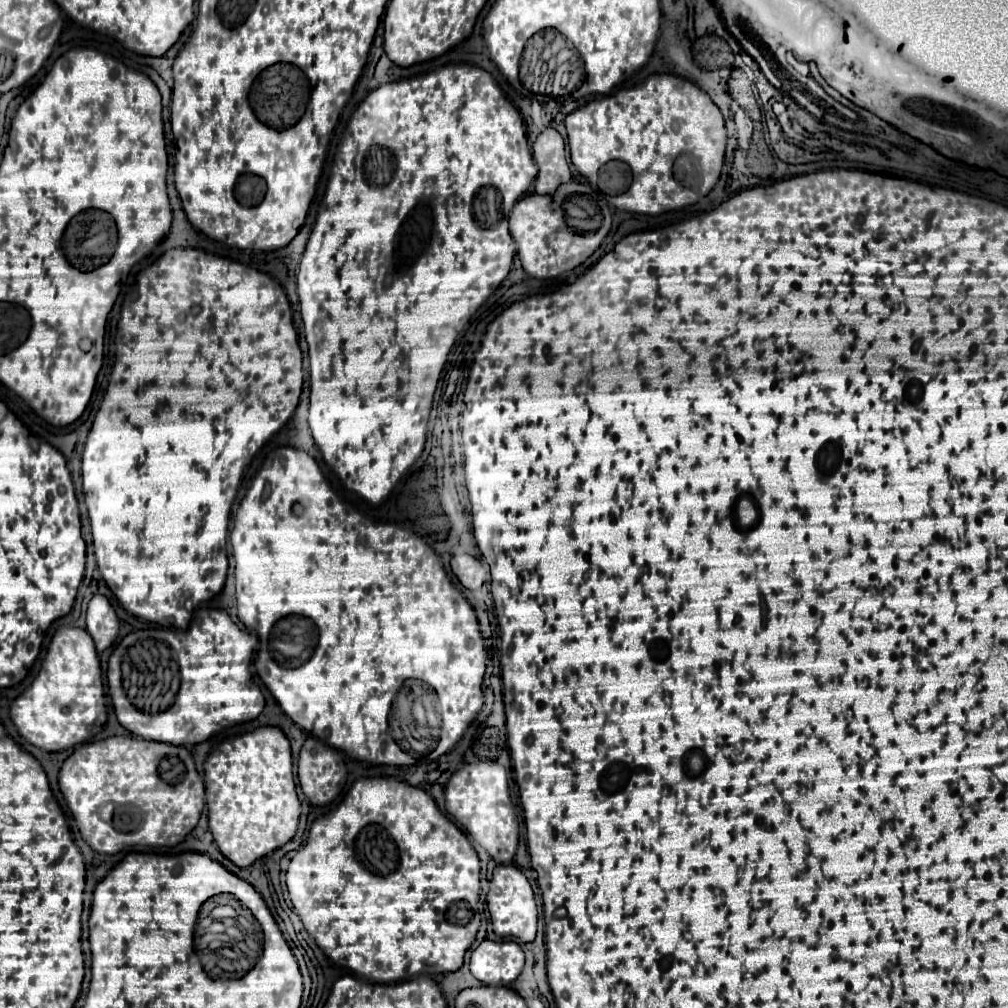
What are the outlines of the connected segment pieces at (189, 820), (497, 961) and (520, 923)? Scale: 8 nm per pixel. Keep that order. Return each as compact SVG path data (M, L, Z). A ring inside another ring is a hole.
M109 737L103 741L83 743L79 745L63 763L59 771L59 787L61 793L75 817L75 823L81 831L83 841L97 853L119 853L125 847L143 845L143 847L173 847L181 843L197 825L201 811L205 807L205 789L203 779L197 783L197 769L191 753L185 747L165 745L157 741L145 741L137 737ZM107 803L115 805L135 805L143 813L141 827L133 833L115 833L115 827L101 819L99 811Z
M485 939L471 953L471 973L483 985L511 985L519 977L523 963L523 951L515 941Z
M497 865L487 893L487 907L491 913L493 931L497 937L513 937L521 943L531 943L537 933L537 903L527 877L515 865Z

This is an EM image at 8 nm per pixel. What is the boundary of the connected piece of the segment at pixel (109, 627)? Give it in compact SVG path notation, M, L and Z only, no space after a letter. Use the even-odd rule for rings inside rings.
M95 595L89 601L87 631L93 637L97 651L107 649L115 641L115 637L119 633L119 619L105 595Z

